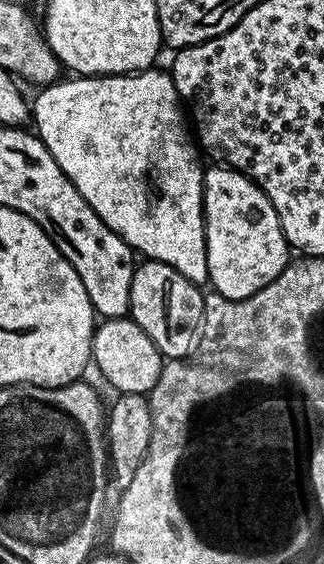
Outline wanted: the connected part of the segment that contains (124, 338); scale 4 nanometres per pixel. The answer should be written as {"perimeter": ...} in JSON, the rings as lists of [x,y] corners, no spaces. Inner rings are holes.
{"perimeter":[[[110,317],[94,328],[91,361],[118,394],[149,394],[159,379],[163,364],[162,355],[155,343],[151,343],[147,331],[143,331],[143,327],[136,325],[129,317]]]}

